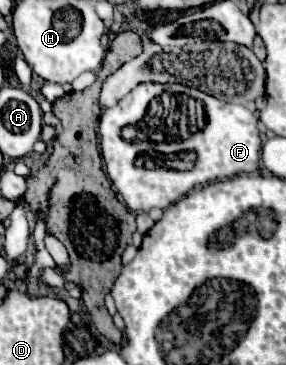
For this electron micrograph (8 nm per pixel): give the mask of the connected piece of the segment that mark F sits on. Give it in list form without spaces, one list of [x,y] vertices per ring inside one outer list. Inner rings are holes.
[[[156,82],[138,84],[116,106],[102,110],[98,118],[98,136],[100,136],[100,152],[106,164],[106,174],[116,186],[124,204],[136,214],[150,212],[152,208],[166,208],[178,202],[194,188],[206,186],[216,180],[232,178],[236,174],[250,174],[260,168],[262,140],[256,116],[240,104],[222,102],[214,96],[208,96],[196,88],[188,88],[182,84],[156,84]],[[172,96],[176,98],[174,106],[170,104]],[[128,124],[140,128],[136,142],[126,142],[120,136],[120,130]]]

